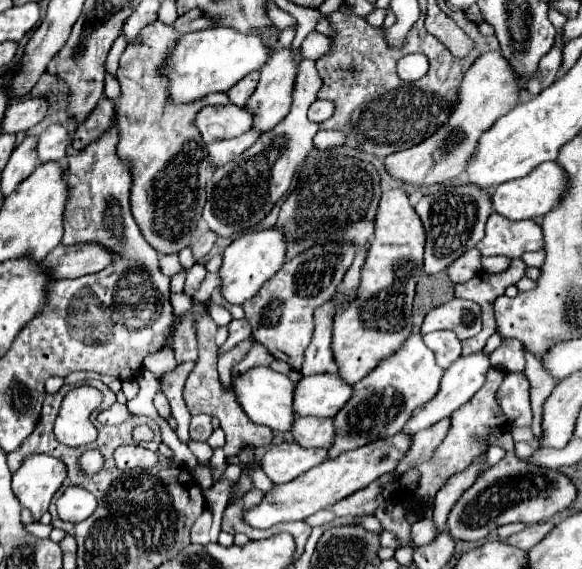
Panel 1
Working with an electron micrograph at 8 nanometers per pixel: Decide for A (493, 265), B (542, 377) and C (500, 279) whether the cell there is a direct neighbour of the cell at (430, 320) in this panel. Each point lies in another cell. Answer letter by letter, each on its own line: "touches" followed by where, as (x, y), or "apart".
A: apart
B: apart
C: touches (481, 314)

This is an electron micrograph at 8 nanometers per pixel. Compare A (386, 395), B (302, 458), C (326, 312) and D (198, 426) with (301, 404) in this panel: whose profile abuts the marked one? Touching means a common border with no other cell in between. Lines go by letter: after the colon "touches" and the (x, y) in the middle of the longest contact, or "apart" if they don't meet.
A: touches (345, 402)
B: apart
C: touches (320, 373)
D: apart

